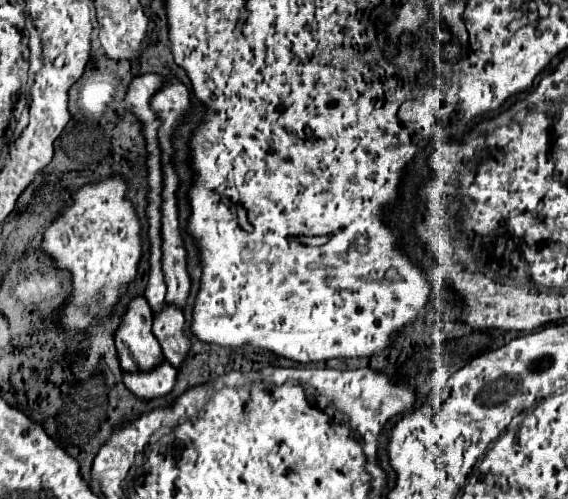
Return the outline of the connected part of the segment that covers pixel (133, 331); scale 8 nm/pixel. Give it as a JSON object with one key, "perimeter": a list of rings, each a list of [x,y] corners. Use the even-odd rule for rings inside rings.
{"perimeter":[[[143,296],[131,298],[115,330],[117,358],[123,370],[151,370],[161,362],[161,346],[151,332],[153,312]]]}

